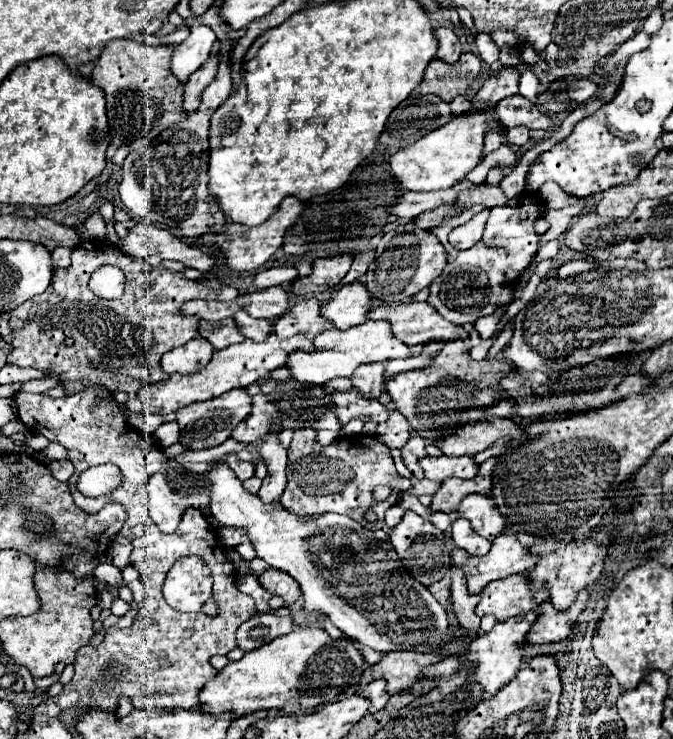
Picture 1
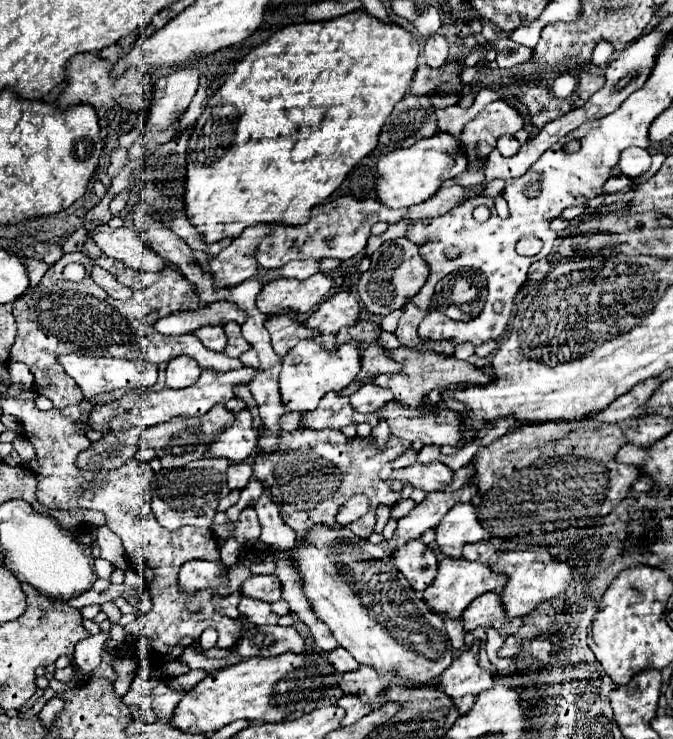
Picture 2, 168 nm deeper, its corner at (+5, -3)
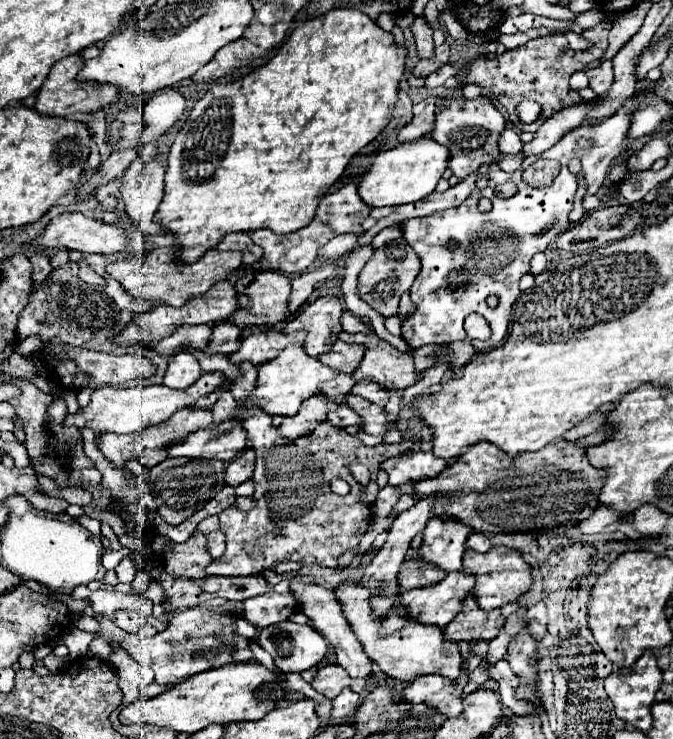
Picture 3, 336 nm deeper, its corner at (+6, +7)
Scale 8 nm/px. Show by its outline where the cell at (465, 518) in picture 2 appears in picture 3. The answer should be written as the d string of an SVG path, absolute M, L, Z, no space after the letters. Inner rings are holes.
M430 518L422 532L422 546L418 558L442 568L444 572L462 570L464 544L470 530L458 526L458 522L442 522L442 518Z

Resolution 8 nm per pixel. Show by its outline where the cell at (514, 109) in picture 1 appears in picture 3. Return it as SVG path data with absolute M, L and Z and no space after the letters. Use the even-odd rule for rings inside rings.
M456 90L456 92L450 92L438 106L430 138L434 138L438 144L448 148L450 152L448 168L452 170L454 176L464 180L468 174L474 174L482 164L498 160L500 150L494 150L494 148L504 128L506 128L506 118L494 108L494 104L486 96L468 100L462 96L462 92Z

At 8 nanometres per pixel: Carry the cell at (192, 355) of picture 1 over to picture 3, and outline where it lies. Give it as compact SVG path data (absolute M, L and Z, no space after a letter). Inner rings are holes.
M182 352L168 362L168 368L164 374L164 386L174 390L184 390L192 386L200 376L202 376L202 368L198 360L192 354Z

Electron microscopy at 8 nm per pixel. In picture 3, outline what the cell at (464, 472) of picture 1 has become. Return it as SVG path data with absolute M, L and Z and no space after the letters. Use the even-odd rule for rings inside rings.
M422 450L398 454L380 464L380 468L388 474L390 486L400 486L404 482L418 482L422 478L434 478L446 466L448 462L442 462L442 458L434 458L434 454Z

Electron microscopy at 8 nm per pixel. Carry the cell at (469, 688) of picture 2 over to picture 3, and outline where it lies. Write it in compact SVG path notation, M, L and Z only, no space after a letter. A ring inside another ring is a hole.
M432 674L410 682L402 690L400 700L408 704L420 704L420 702L428 704L446 718L452 718L462 714L462 688L464 688L464 680L450 682L448 678Z

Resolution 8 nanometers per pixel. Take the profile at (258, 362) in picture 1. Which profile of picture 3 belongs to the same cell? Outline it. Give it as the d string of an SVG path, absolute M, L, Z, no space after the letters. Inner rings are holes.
M210 372L204 374L194 386L186 390L170 390L168 386L134 386L134 388L98 388L92 392L92 398L86 408L80 408L76 414L68 414L64 420L64 426L78 426L78 428L92 428L94 432L116 432L116 434L126 434L126 432L136 432L144 426L158 424L168 420L174 412L186 408L186 404L196 402L198 398L218 390L222 386L224 376L220 372Z

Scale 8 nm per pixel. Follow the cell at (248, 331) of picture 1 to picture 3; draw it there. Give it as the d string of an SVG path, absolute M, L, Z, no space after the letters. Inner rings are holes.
M220 322L214 326L212 330L212 336L210 336L210 342L206 346L206 354L232 354L238 350L242 342L242 336L240 336L240 330L238 326L230 326L230 322Z

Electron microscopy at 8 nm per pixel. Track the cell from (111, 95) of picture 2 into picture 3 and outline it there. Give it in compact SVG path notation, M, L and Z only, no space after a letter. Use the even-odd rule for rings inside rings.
M74 54L74 56L66 56L62 60L58 60L50 72L50 76L46 78L46 82L42 84L42 88L38 90L38 96L36 96L36 110L42 112L42 114L48 114L48 116L70 116L74 112L96 112L98 108L102 106L108 106L112 102L118 102L120 100L120 94L118 90L114 90L112 86L94 86L92 82L88 82L88 88L80 88L78 86L78 72L80 72L80 66L84 66L84 60Z

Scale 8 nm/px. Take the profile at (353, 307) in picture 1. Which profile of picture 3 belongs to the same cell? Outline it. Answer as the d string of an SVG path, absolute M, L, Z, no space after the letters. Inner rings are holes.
M322 296L310 306L306 306L294 320L290 320L284 328L284 332L306 332L306 354L320 356L330 352L334 336L342 330L340 328L340 316L344 314L344 306L340 298L334 296Z

